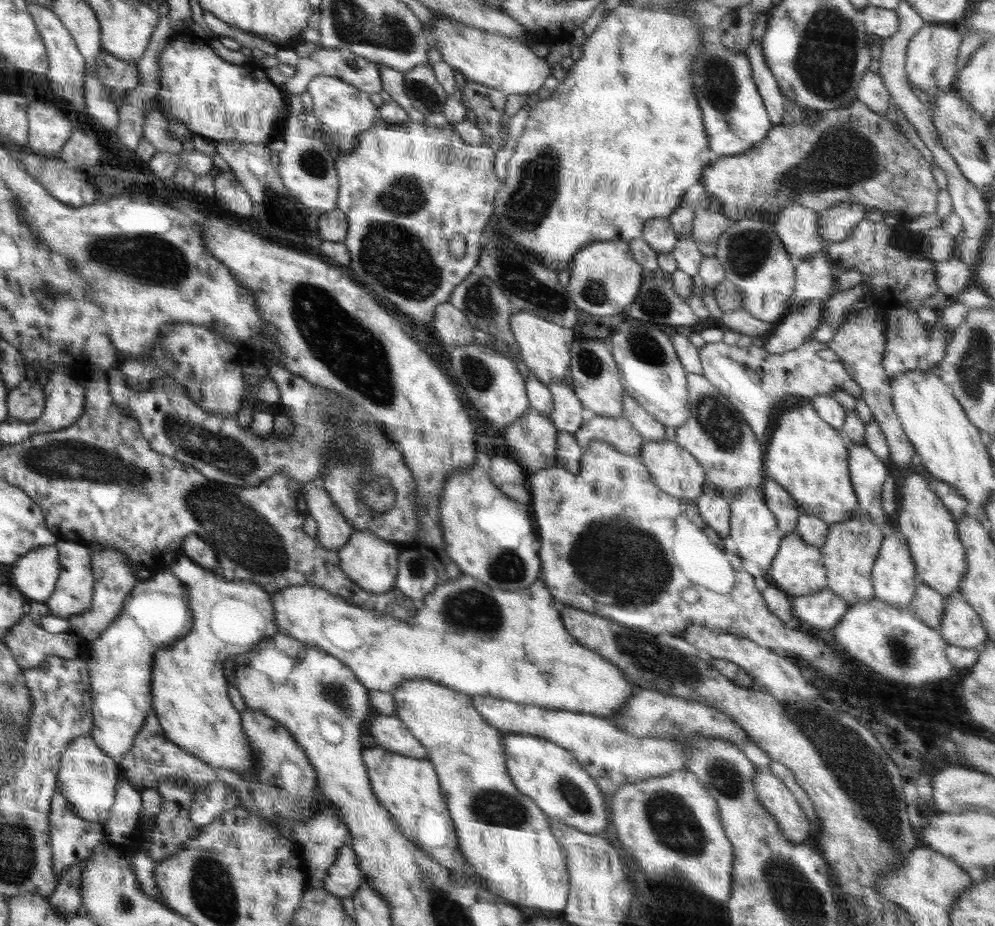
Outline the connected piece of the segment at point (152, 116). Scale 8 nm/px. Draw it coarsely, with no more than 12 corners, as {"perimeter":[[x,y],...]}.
{"perimeter":[[160,110],[144,117],[143,137],[157,151],[178,154],[182,143]]}

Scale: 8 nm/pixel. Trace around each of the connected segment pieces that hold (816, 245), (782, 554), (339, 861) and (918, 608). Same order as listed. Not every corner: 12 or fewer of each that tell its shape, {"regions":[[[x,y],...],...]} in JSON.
{"regions":[[[815,211],[769,217],[794,265],[826,249]],[[784,535],[768,572],[791,598],[827,588],[819,548]],[[350,846],[340,847],[323,880],[340,900],[353,897],[364,875]],[[918,583],[912,611],[922,622],[938,629],[945,596]]]}

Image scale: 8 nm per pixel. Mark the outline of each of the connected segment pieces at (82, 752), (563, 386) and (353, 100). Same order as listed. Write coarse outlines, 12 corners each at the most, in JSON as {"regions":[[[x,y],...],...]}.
{"regions":[[[92,735],[62,753],[59,792],[90,822],[112,812],[118,764]],[[547,384],[549,417],[558,432],[576,433],[587,419],[573,387]],[[321,75],[308,83],[328,141],[349,153],[373,125],[368,94]]]}

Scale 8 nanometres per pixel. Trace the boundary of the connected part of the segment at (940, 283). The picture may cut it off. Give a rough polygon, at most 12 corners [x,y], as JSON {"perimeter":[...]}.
{"perimeter":[[956,256],[935,261],[937,287],[948,296],[971,284],[969,264]]}

